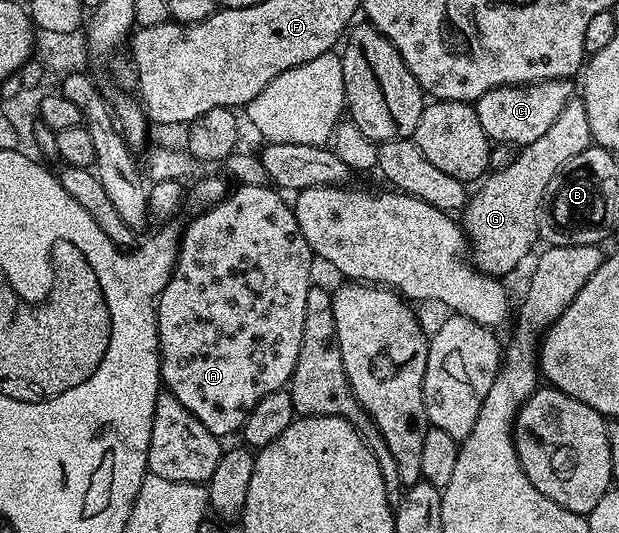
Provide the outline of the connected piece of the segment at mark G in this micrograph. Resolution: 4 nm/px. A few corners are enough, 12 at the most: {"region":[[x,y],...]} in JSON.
{"region":[[583,100],[469,196],[470,261],[497,279],[536,245],[542,195],[593,144]]}

